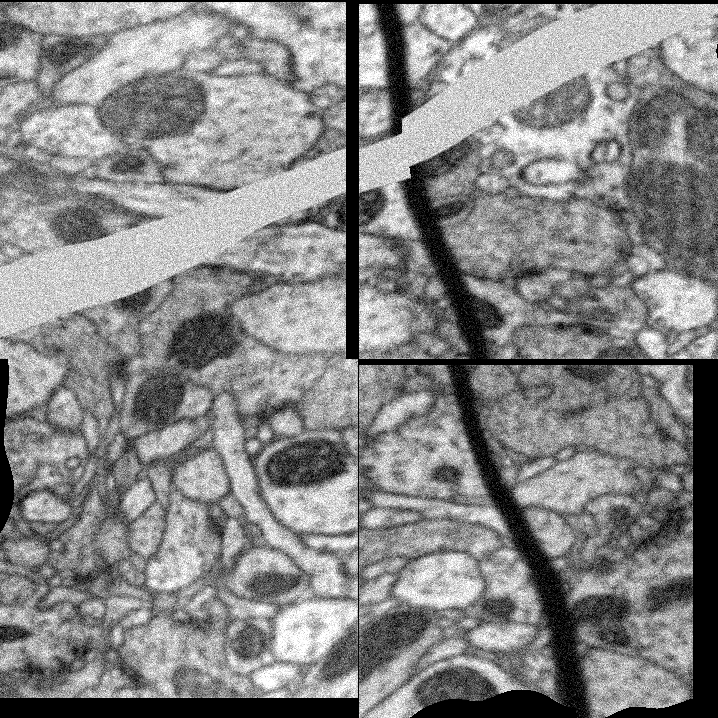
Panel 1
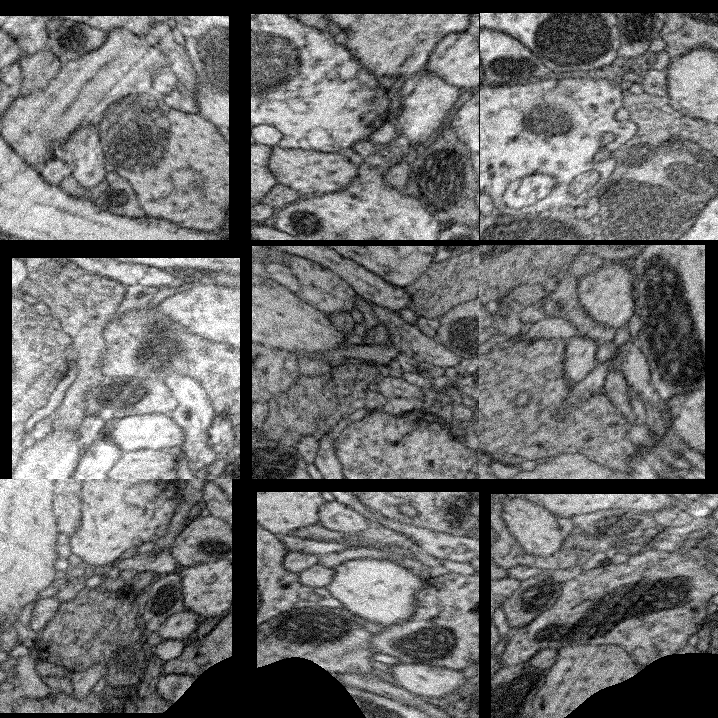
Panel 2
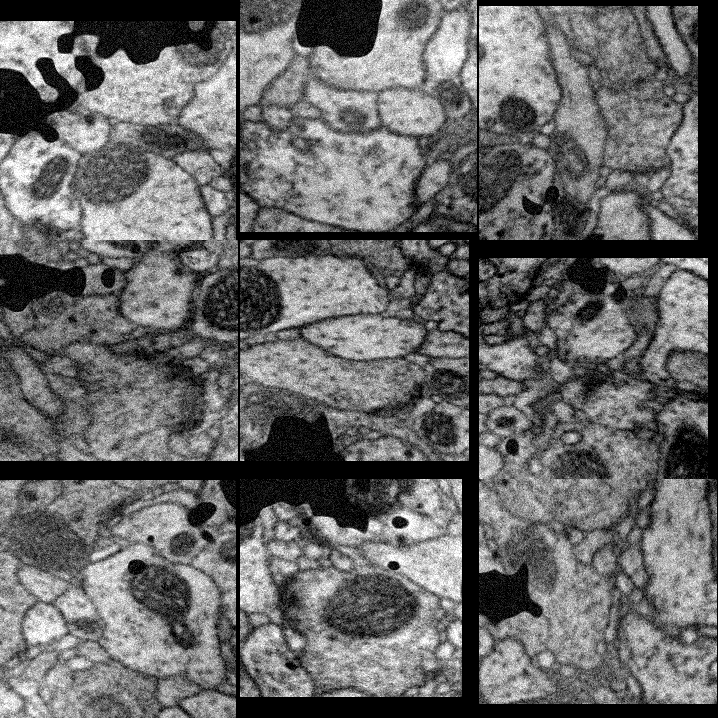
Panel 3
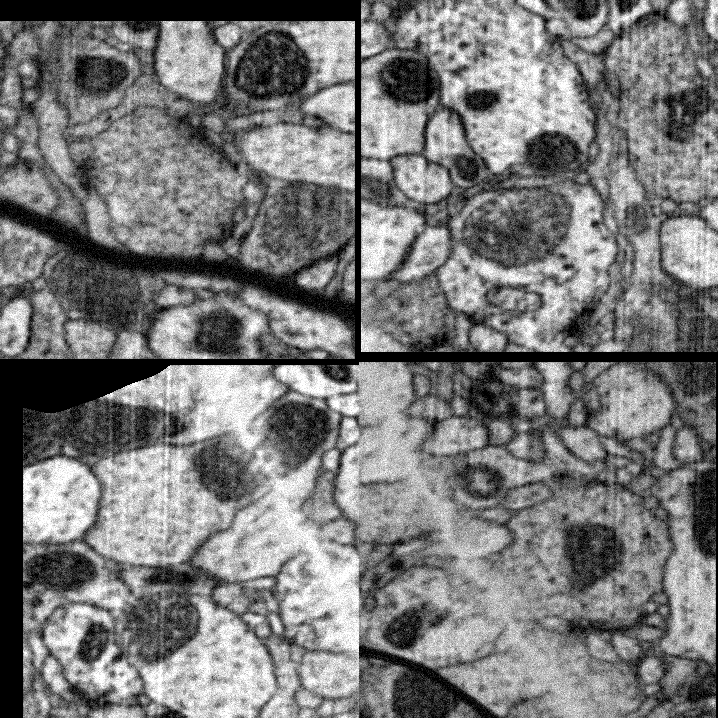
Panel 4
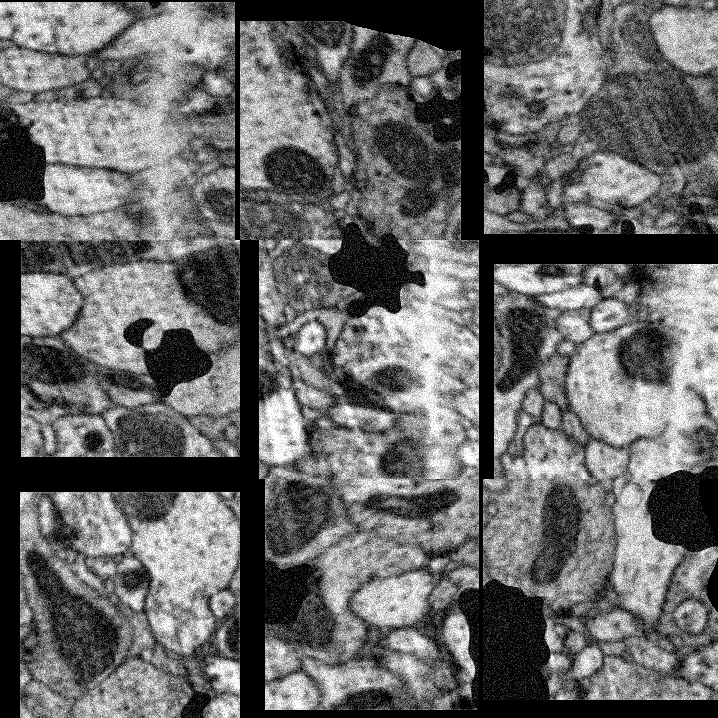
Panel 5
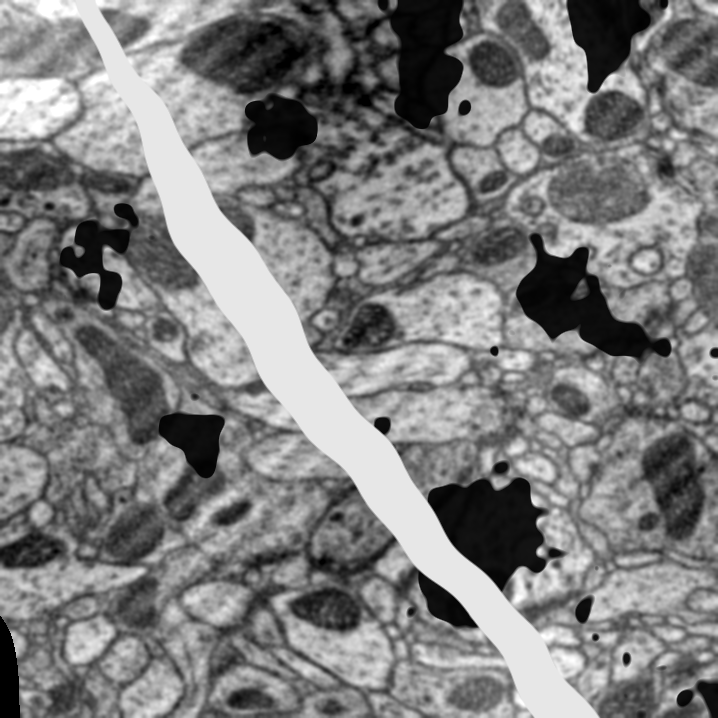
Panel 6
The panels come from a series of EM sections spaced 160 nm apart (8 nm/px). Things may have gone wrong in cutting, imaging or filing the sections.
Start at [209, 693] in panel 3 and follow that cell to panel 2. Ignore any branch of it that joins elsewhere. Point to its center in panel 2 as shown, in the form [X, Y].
[210, 588]

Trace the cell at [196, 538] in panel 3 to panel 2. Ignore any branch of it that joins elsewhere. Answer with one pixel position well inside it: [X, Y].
[150, 470]

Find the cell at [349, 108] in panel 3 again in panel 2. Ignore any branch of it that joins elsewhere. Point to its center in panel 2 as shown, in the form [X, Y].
[425, 104]

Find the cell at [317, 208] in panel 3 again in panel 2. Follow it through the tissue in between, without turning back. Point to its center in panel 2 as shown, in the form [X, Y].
[271, 73]

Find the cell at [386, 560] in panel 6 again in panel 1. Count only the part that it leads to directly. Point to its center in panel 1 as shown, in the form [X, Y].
[408, 406]

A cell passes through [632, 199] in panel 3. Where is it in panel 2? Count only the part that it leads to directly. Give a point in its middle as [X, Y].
[704, 89]

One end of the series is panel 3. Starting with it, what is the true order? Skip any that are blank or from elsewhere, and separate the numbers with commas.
3, 4, 5, 6, 1, 2

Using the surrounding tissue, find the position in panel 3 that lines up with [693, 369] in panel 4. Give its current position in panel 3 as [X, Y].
[638, 314]

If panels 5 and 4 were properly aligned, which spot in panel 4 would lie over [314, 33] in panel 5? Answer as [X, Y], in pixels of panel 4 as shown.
[559, 4]

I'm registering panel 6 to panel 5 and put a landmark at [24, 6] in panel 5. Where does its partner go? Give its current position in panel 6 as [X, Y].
[391, 198]

